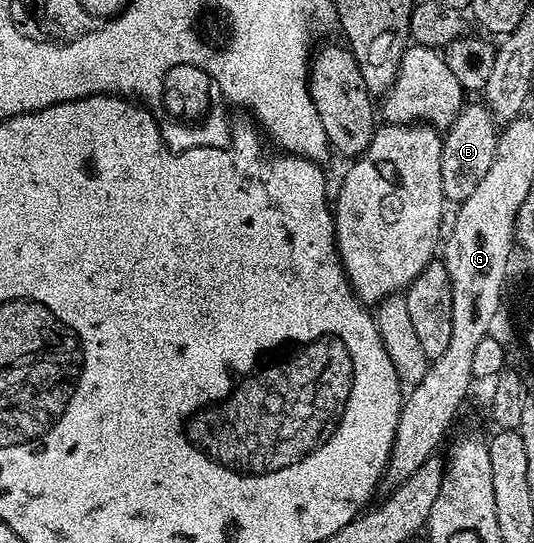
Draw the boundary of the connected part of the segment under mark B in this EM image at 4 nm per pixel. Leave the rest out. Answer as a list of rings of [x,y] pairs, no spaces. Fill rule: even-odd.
[[[468,103],[460,110],[450,128],[446,129],[441,150],[441,186],[448,201],[462,202],[473,194],[481,178],[485,178],[485,173],[489,171],[493,154],[497,154],[499,134],[500,129],[491,117],[491,111],[482,103]]]

